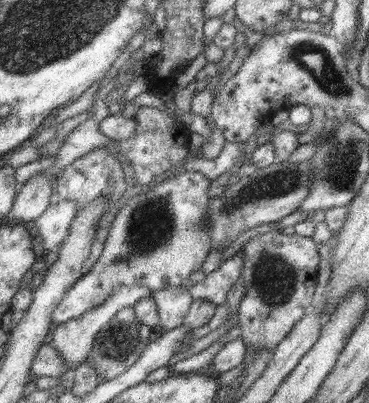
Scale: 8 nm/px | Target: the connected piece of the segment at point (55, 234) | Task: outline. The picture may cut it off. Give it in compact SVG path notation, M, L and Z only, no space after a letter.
M60 200L56 205L49 205L34 220L34 227L36 227L43 249L47 253L54 251L56 245L66 237L75 215L75 204L72 201Z

